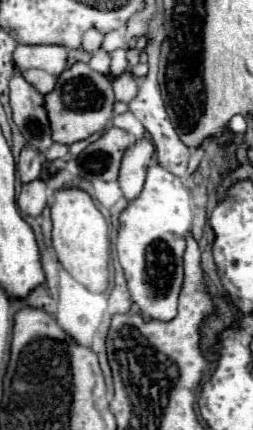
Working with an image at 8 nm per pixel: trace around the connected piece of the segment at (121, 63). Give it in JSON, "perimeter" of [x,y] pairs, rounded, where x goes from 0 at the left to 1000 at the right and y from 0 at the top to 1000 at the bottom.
{"perimeter":[[[447,119],[439,123],[439,170],[447,174],[478,174],[510,165],[510,147],[502,147],[502,123],[494,119]]]}

